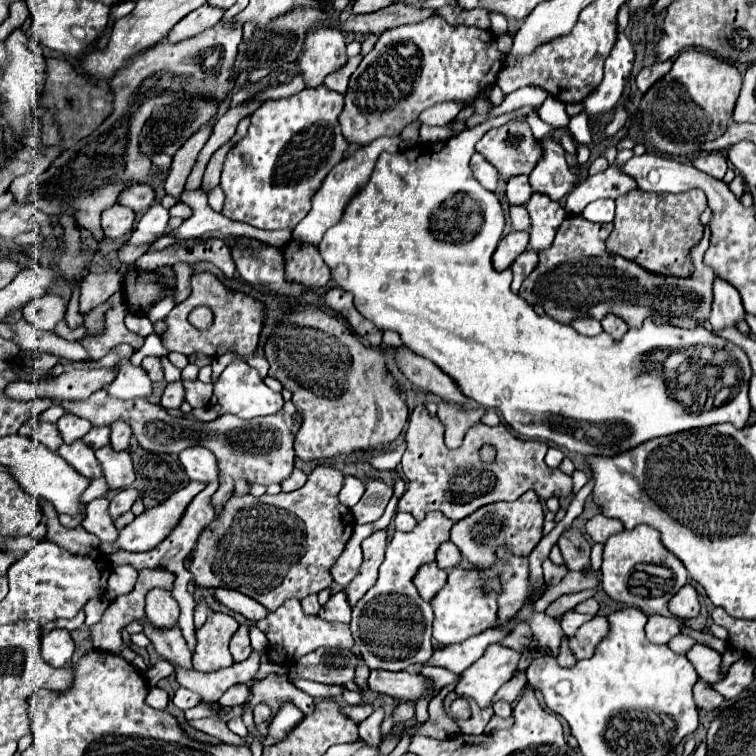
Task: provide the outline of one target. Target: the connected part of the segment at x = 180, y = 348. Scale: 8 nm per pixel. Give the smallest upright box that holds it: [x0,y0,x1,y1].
[161,273,263,357]

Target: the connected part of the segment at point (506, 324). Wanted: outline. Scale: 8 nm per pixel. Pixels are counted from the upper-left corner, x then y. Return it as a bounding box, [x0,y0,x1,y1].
[319,115,751,457]

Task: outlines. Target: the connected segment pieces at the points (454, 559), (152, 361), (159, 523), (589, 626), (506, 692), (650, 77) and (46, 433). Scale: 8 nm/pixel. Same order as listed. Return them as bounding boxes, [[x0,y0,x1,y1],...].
[[435,541,463,571],[143,357,163,381],[99,481,207,557],[569,615,609,659],[491,673,527,705],[635,61,673,95],[19,419,63,451]]

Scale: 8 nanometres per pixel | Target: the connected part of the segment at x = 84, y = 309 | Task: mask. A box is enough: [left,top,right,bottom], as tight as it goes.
[79,271,121,315]

